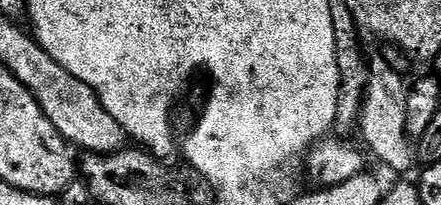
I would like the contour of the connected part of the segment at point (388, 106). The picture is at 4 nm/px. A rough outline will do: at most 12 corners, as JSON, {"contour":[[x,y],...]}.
{"contour":[[370,61],[358,131],[387,168],[417,164],[405,80]]}

